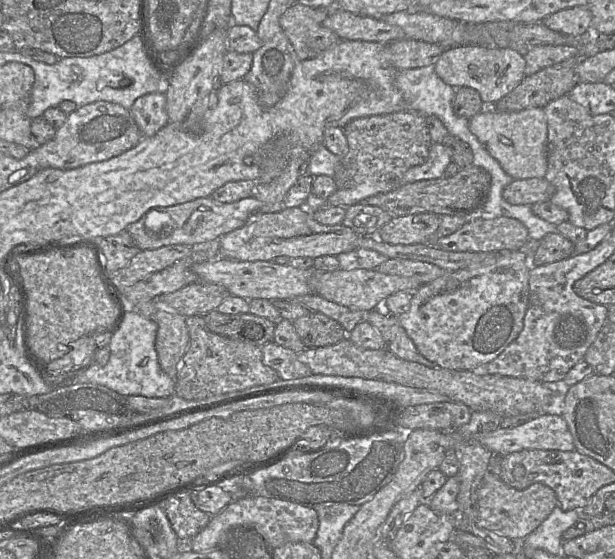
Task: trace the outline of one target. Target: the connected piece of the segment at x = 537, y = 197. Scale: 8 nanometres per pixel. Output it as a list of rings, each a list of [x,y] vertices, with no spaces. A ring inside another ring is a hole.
[[[542,178],[514,179],[502,192],[504,200],[512,205],[533,205],[549,201],[555,193],[555,187]]]

